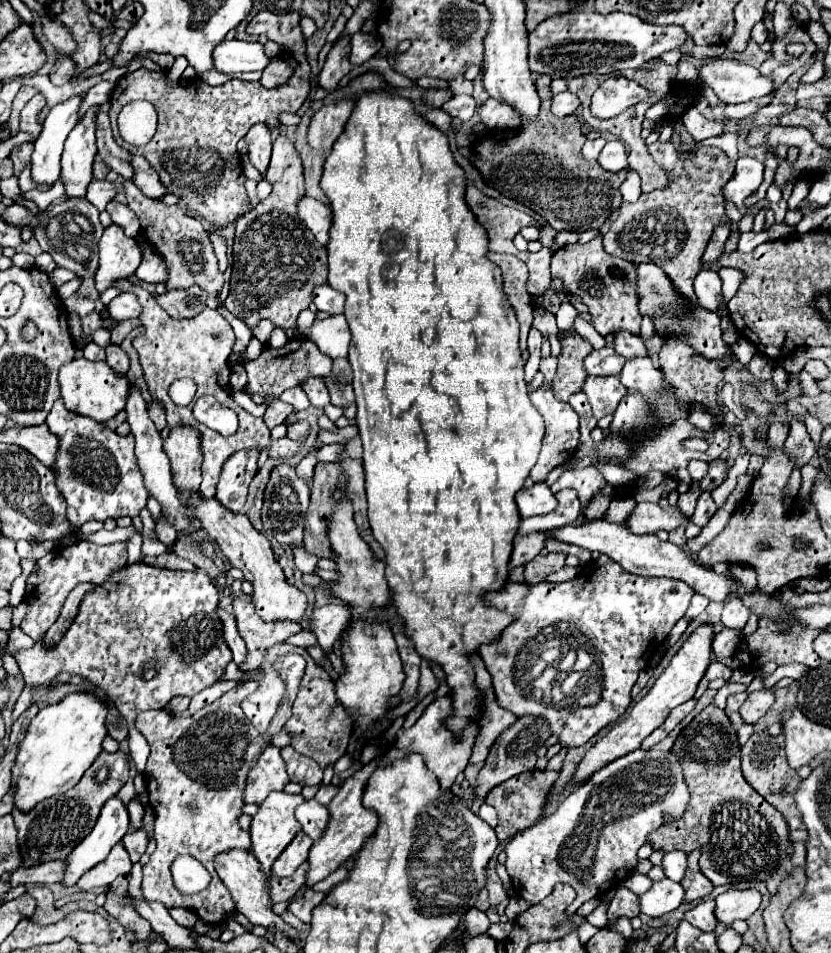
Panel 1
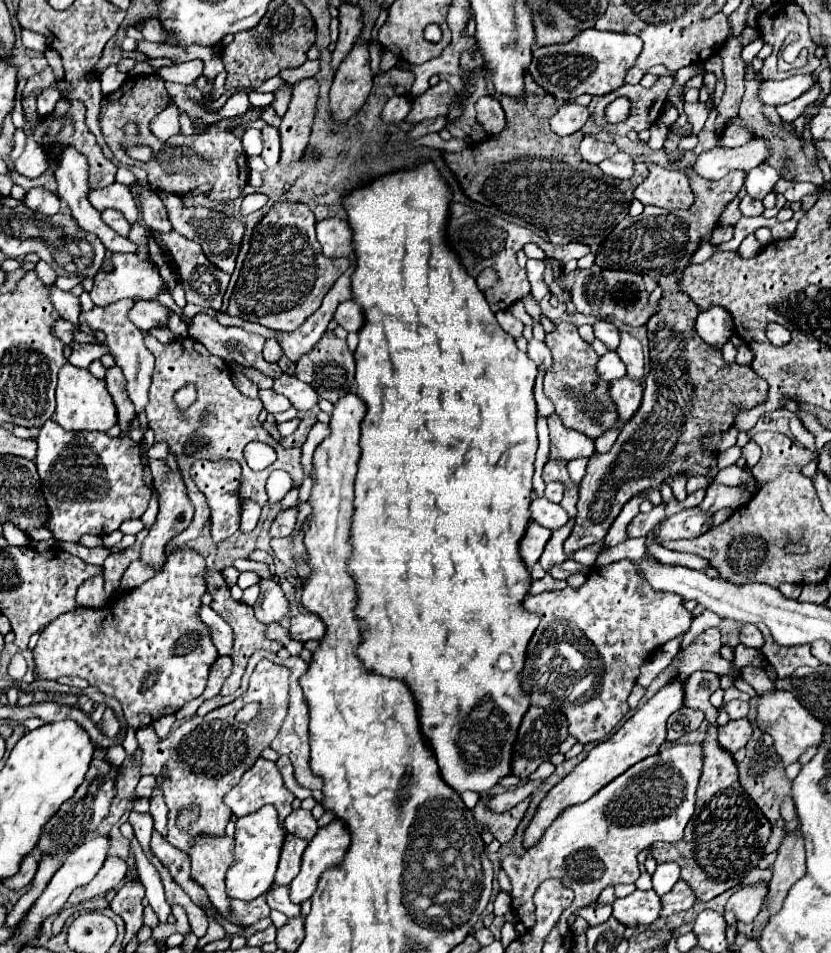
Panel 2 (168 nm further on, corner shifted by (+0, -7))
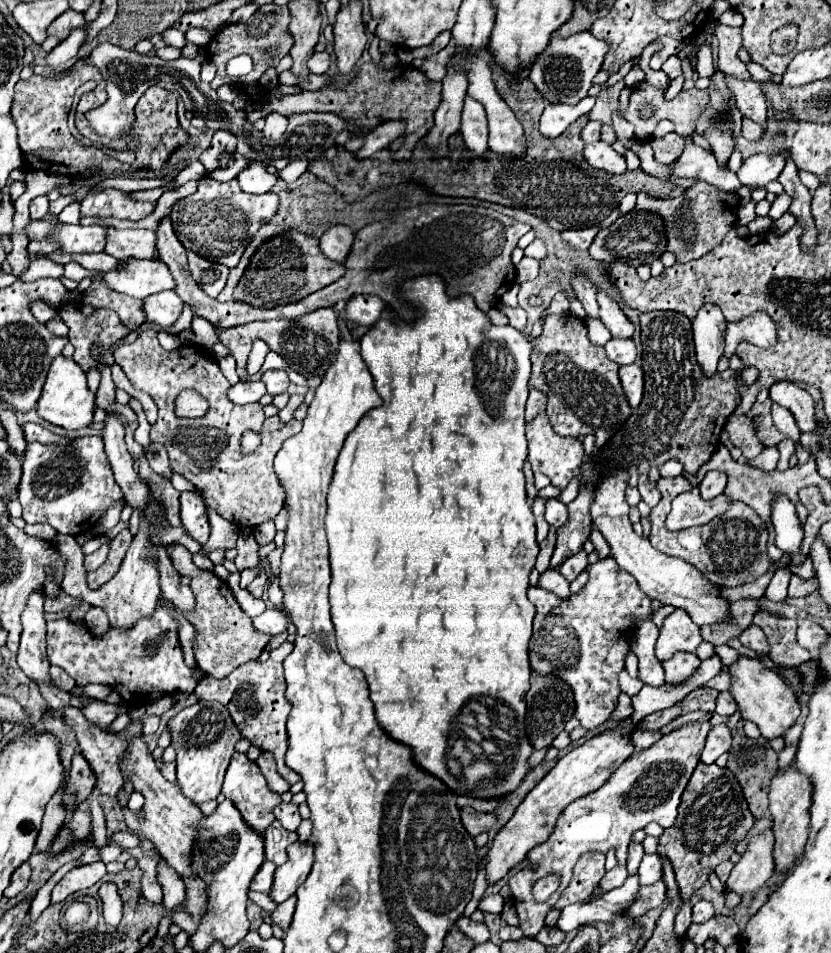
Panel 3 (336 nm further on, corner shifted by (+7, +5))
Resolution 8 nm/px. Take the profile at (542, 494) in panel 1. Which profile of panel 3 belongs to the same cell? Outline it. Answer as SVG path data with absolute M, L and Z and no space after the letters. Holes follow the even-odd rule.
M558 498L546 500L546 520L552 526L560 526L560 524L564 524L564 520L568 520L568 510Z

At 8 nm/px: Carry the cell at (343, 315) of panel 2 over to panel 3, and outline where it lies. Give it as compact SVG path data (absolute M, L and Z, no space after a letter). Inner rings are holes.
M352 296L346 304L346 316L356 324L356 326L372 326L386 304L378 296Z

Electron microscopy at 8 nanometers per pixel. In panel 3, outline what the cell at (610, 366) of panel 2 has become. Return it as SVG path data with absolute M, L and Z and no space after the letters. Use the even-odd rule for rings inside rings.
M612 338L612 340L606 342L604 350L606 350L608 360L612 360L612 362L616 362L620 366L632 364L634 358L636 358L636 346L634 346L632 340L616 340L616 338Z

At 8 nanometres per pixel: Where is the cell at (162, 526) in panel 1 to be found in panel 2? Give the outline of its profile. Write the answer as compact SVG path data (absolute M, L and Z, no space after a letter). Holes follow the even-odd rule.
M157 460L149 462L149 468L151 468L151 474L153 474L153 488L159 492L159 512L157 512L155 524L149 528L149 534L143 540L141 562L151 566L153 570L161 572L163 564L165 564L165 548L167 548L167 544L175 536L179 536L193 520L193 504L187 498L187 490L185 490L185 484L183 484L183 478L181 478L179 470L173 472L165 462L157 462Z

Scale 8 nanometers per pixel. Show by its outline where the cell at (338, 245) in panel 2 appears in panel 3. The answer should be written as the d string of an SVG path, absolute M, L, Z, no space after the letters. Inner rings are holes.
M332 224L318 240L320 240L322 252L328 258L344 264L350 248L352 248L352 242L354 242L354 230L346 224Z

